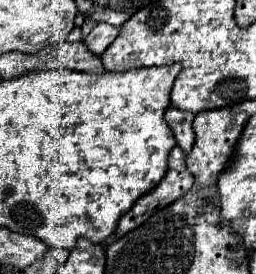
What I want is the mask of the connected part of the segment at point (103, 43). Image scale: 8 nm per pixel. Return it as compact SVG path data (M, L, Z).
M97 23L83 41L85 41L85 45L87 45L87 49L91 53L101 55L115 41L117 35L119 35L119 29L117 27L107 25L107 23Z

